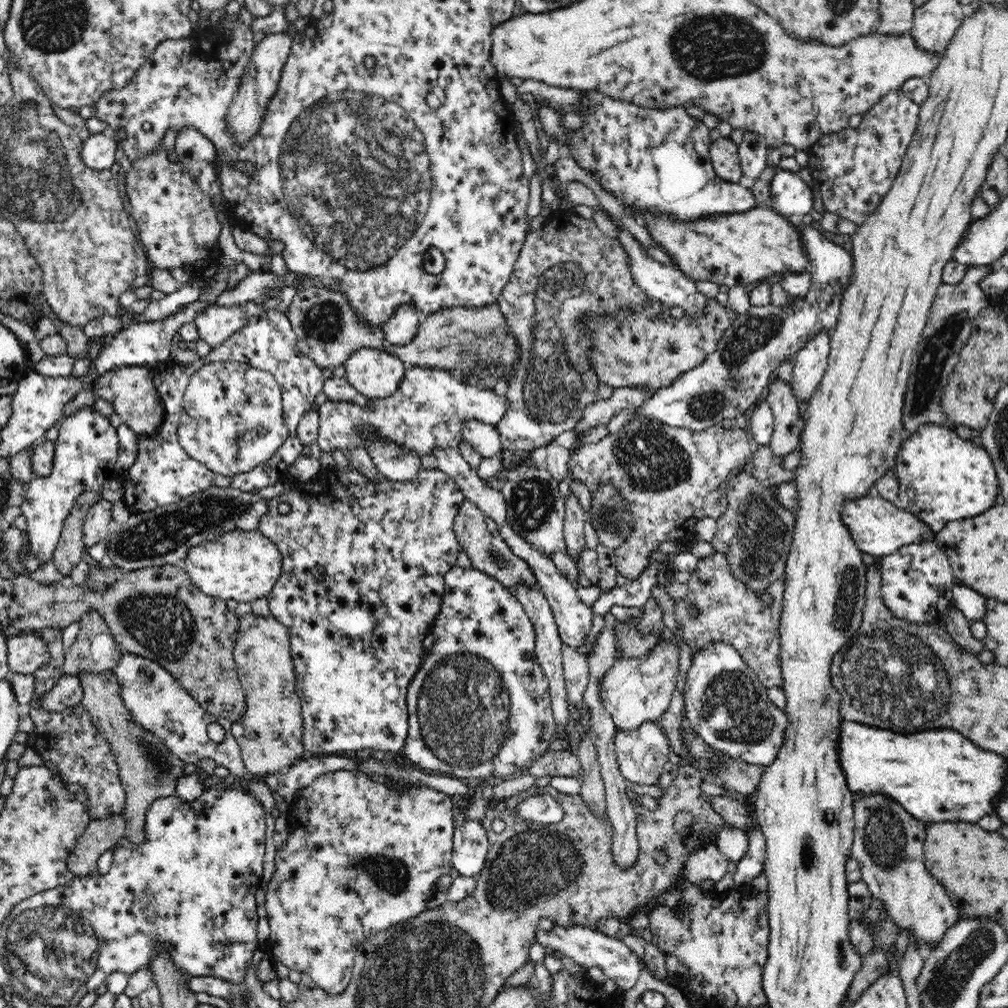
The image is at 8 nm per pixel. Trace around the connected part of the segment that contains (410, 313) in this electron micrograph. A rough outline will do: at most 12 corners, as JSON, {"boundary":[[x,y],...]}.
{"boundary":[[398,304],[382,326],[386,341],[408,344],[418,334],[419,314]]}

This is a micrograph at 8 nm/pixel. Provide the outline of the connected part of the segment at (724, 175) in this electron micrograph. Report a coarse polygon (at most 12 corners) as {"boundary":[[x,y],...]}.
{"boundary":[[730,138],[711,142],[709,156],[718,178],[743,176],[738,145]]}

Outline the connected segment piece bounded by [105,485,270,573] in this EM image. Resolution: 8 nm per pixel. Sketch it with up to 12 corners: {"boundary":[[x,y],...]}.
{"boundary":[[212,485],[130,515],[105,538],[126,573],[168,564],[236,530],[268,499]]}

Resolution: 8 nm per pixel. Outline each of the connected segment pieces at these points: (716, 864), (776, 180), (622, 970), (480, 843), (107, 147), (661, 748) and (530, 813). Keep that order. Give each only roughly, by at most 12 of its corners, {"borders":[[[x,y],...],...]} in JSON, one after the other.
{"borders":[[[714,843],[692,852],[684,880],[700,888],[728,874],[728,859]],[[795,172],[772,178],[770,206],[788,218],[810,214],[810,186]],[[555,925],[534,942],[598,966],[620,992],[634,988],[647,963],[600,931]],[[469,800],[455,805],[452,864],[477,878],[489,838],[480,820],[467,816]],[[109,131],[82,144],[87,167],[108,170],[115,163],[117,141]],[[658,720],[615,728],[618,767],[628,783],[656,785],[675,761]],[[549,794],[522,802],[519,816],[556,824],[564,812]]]}

